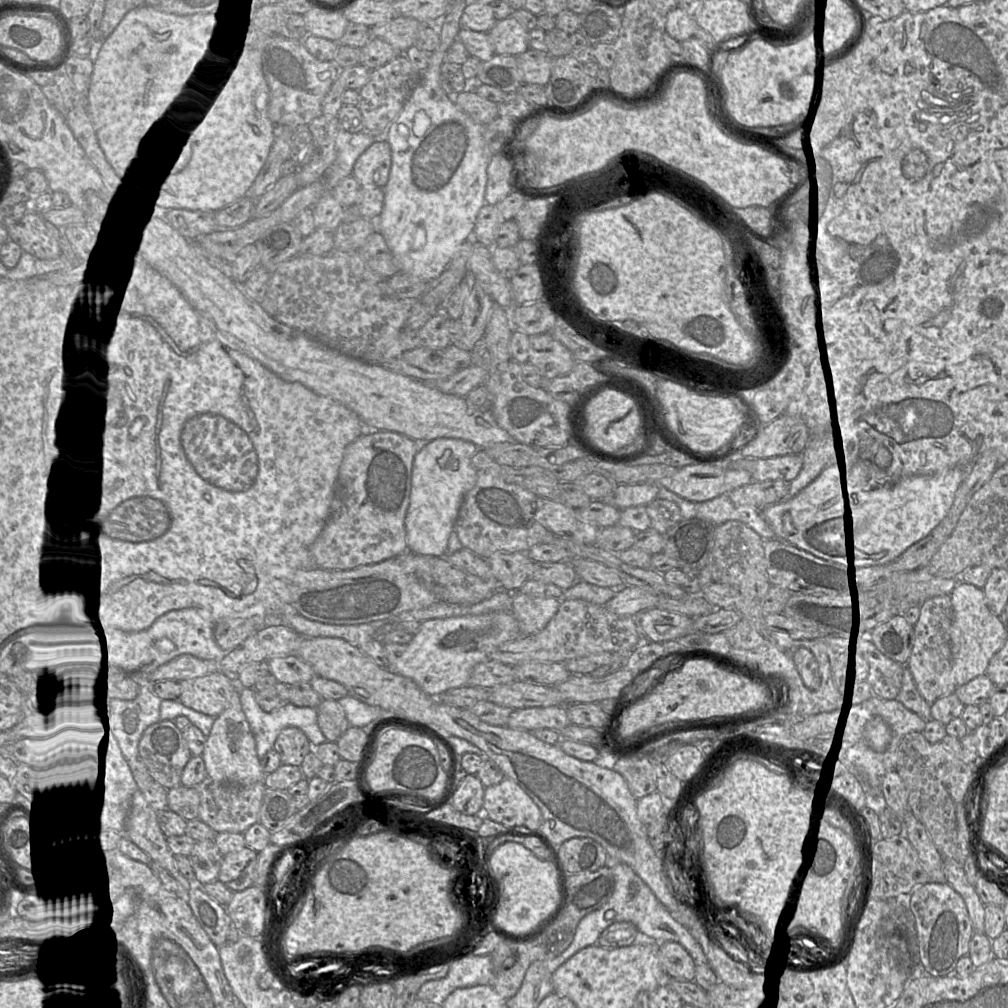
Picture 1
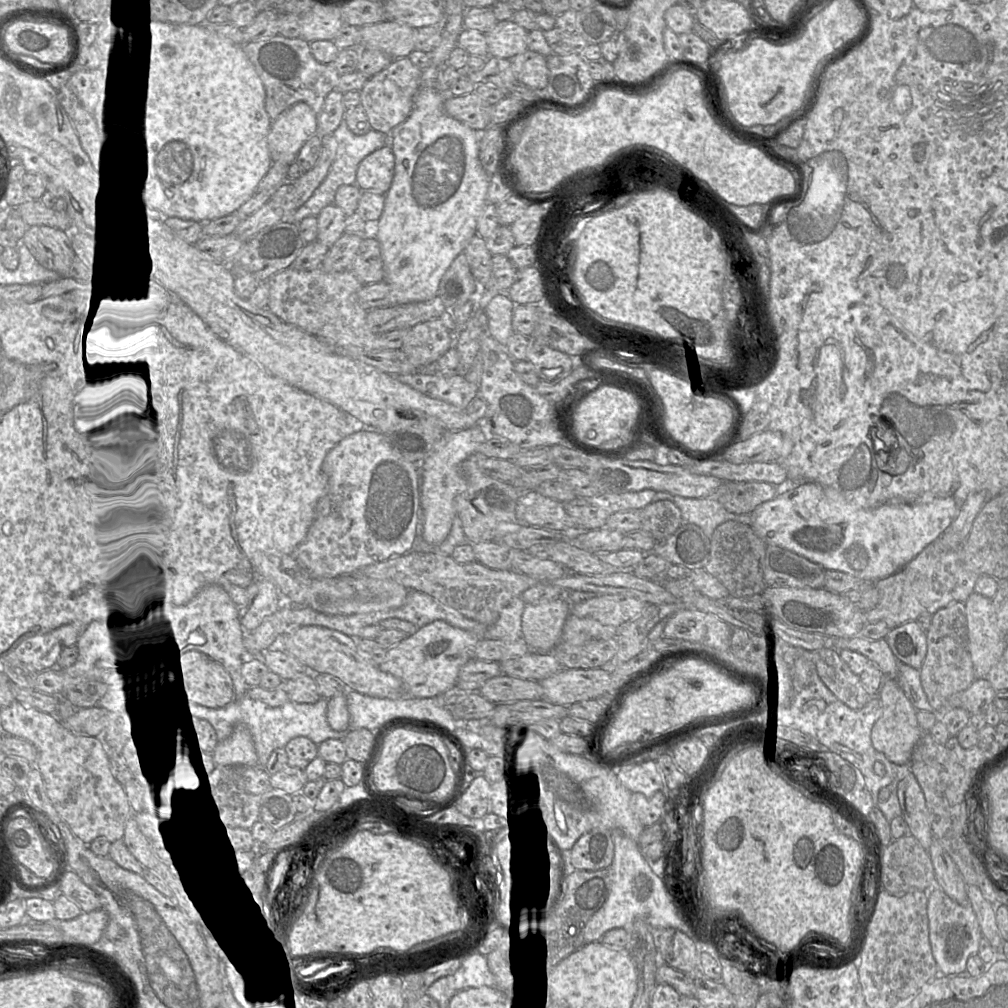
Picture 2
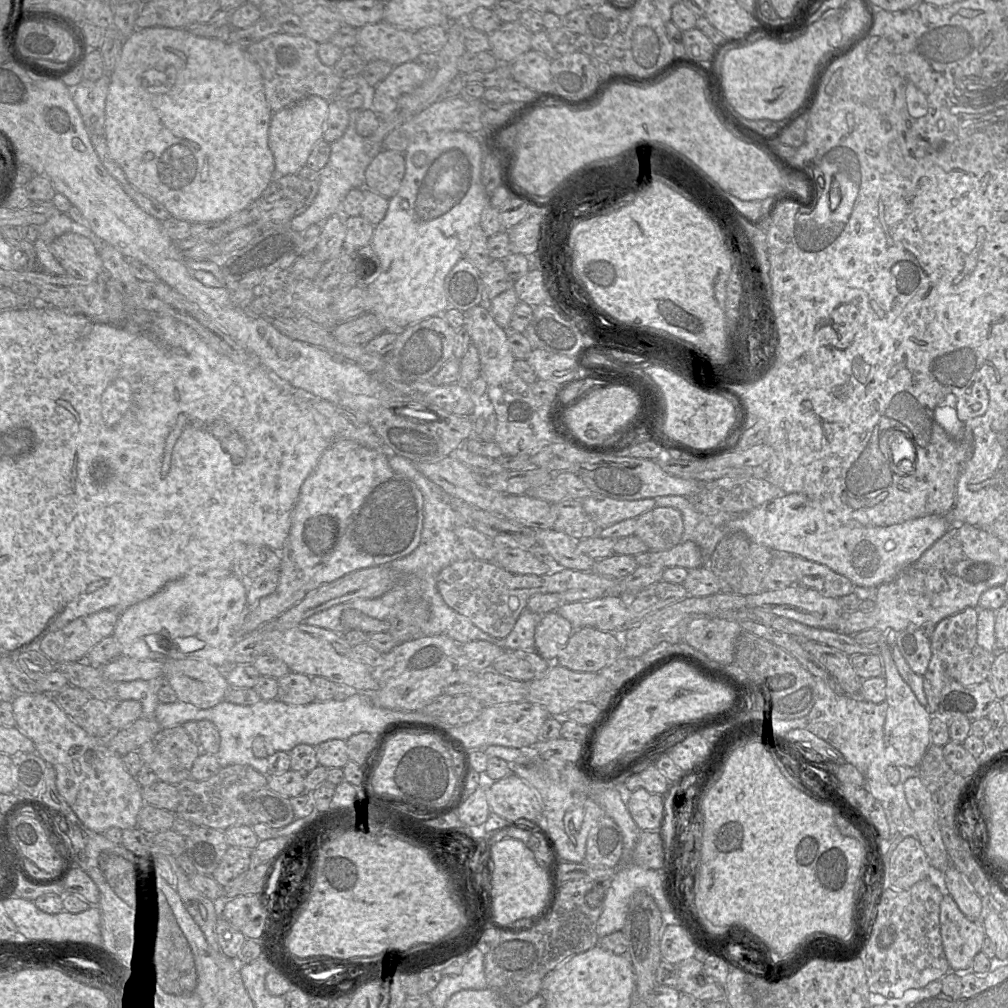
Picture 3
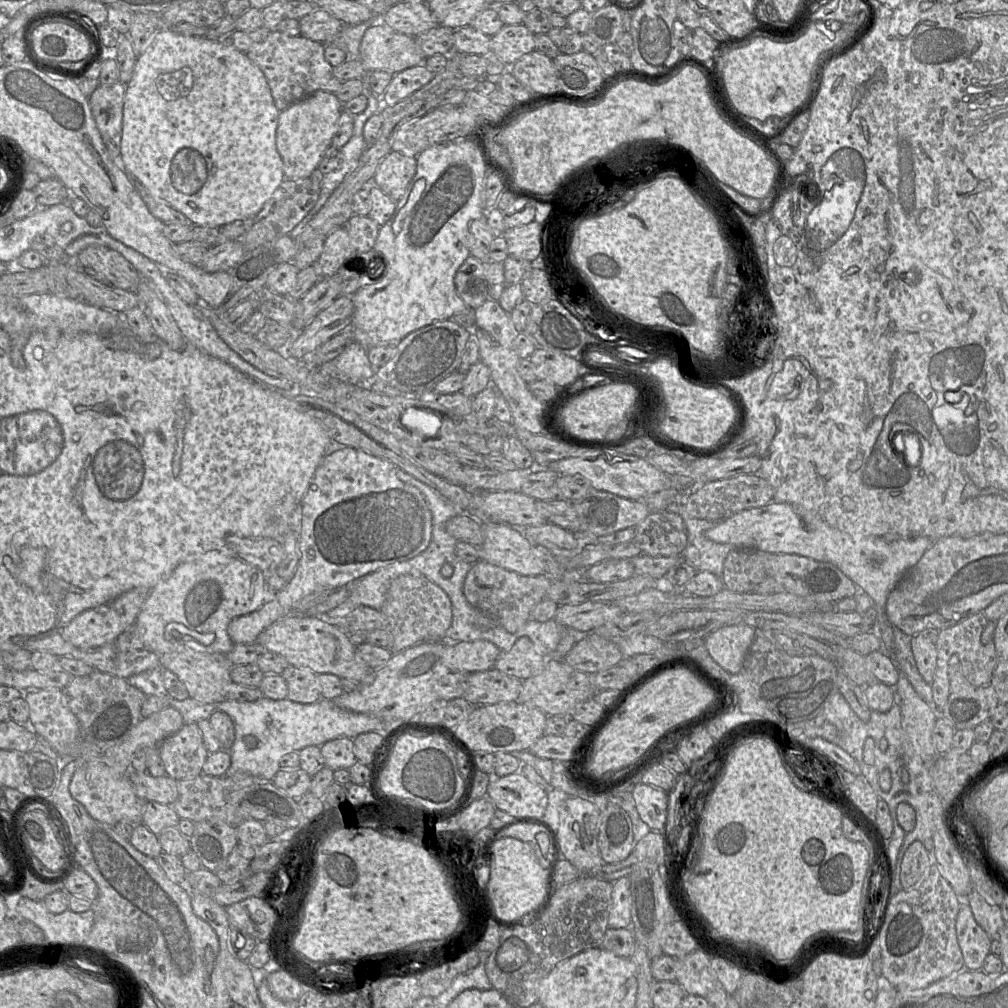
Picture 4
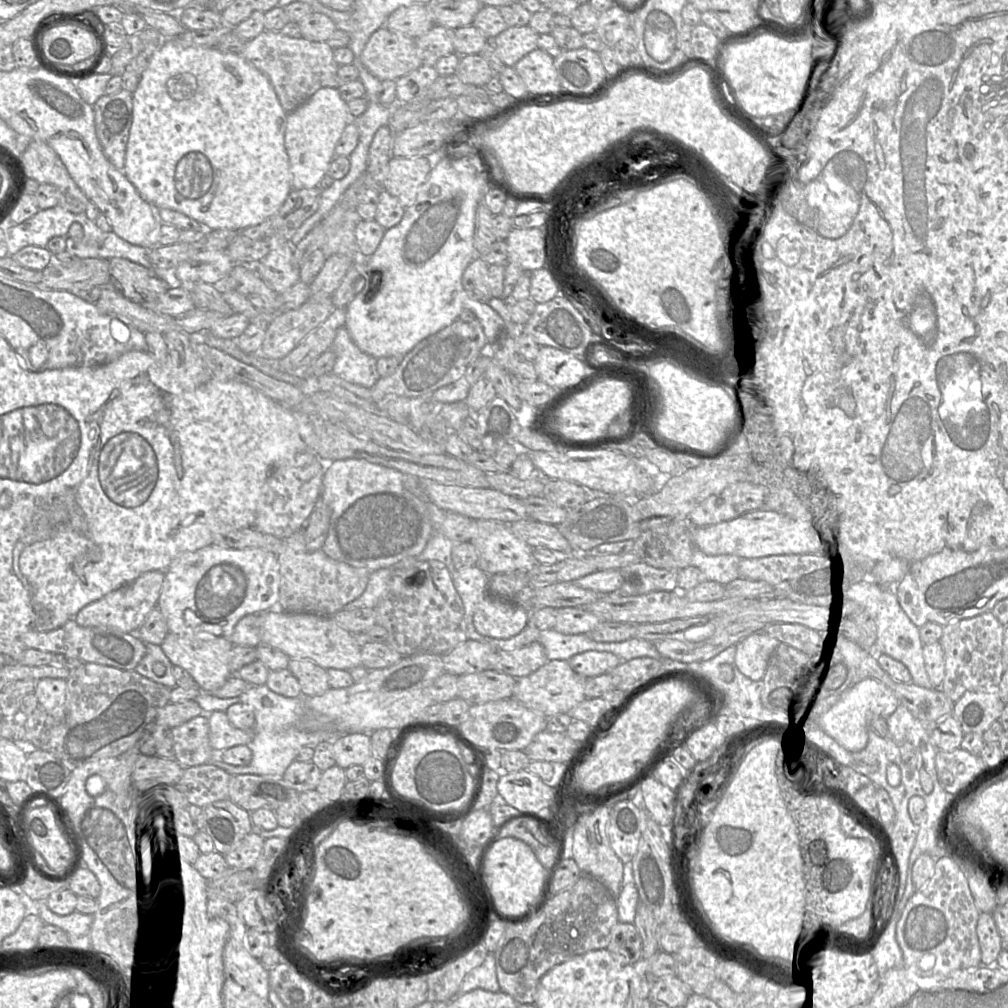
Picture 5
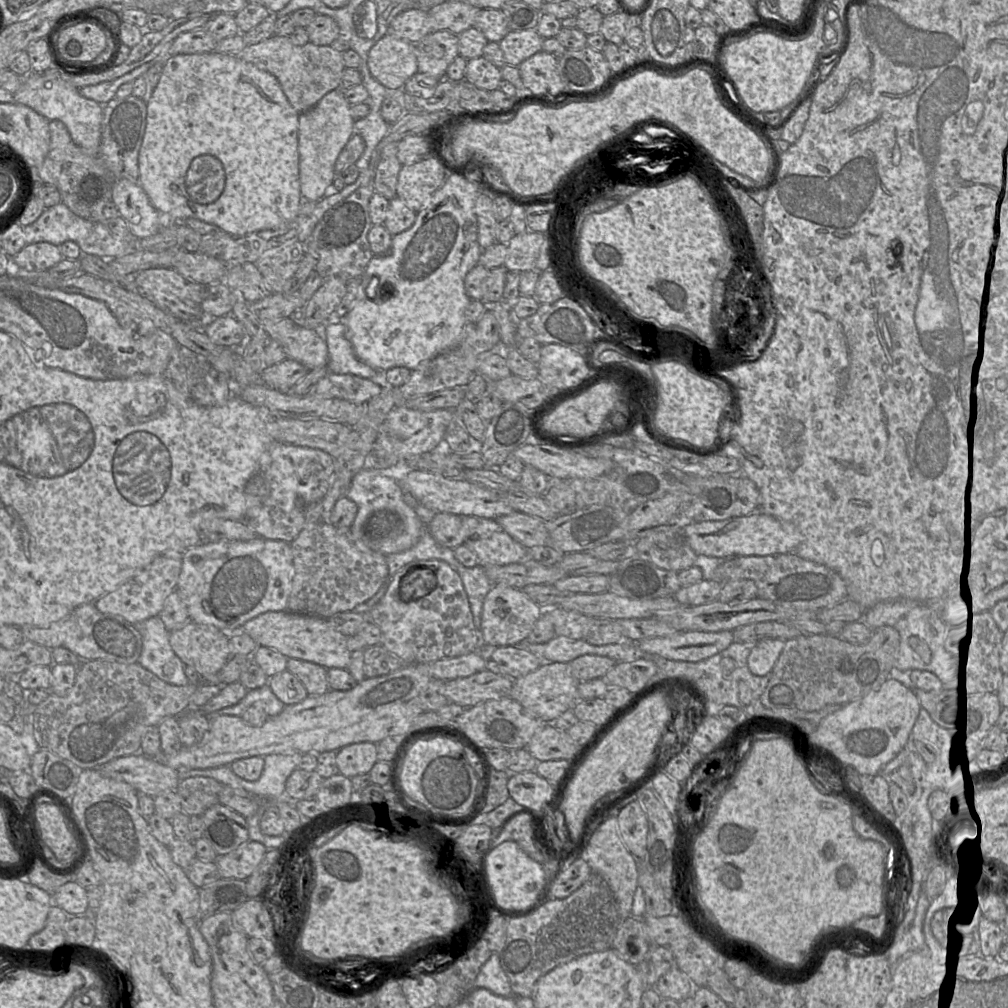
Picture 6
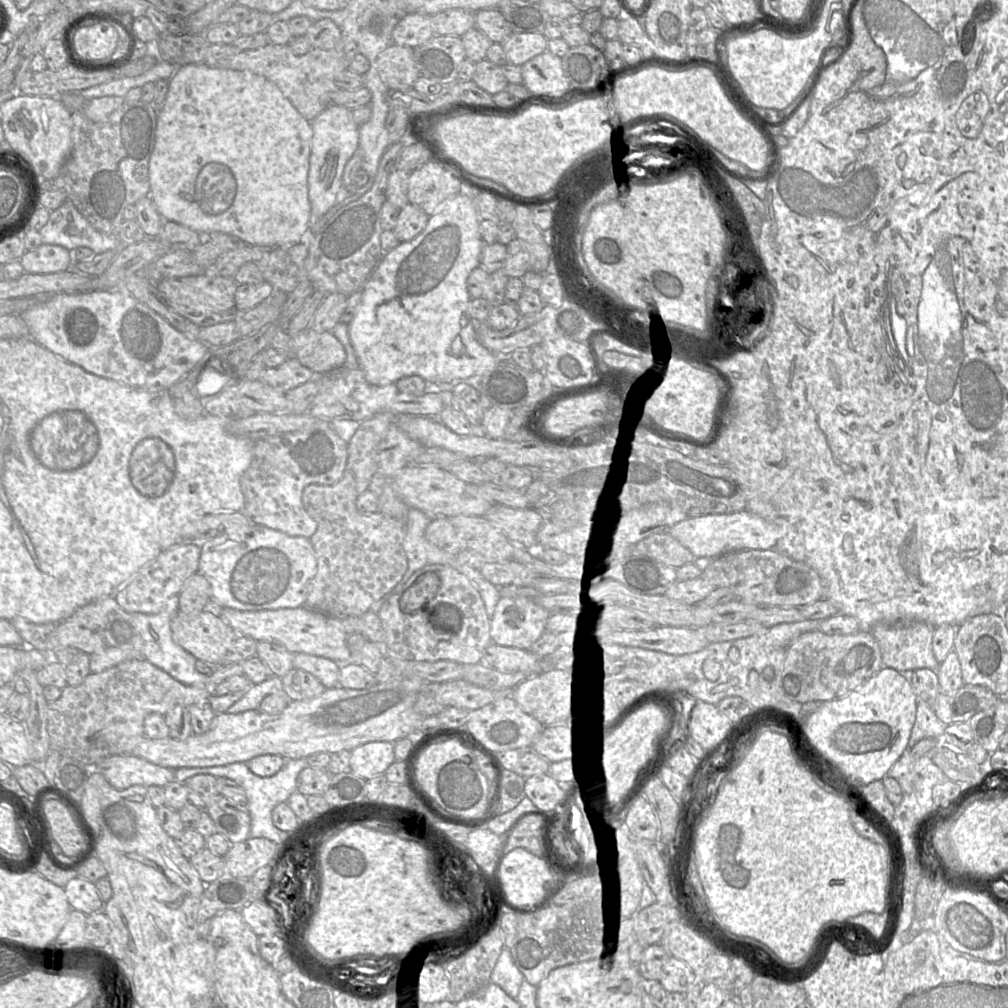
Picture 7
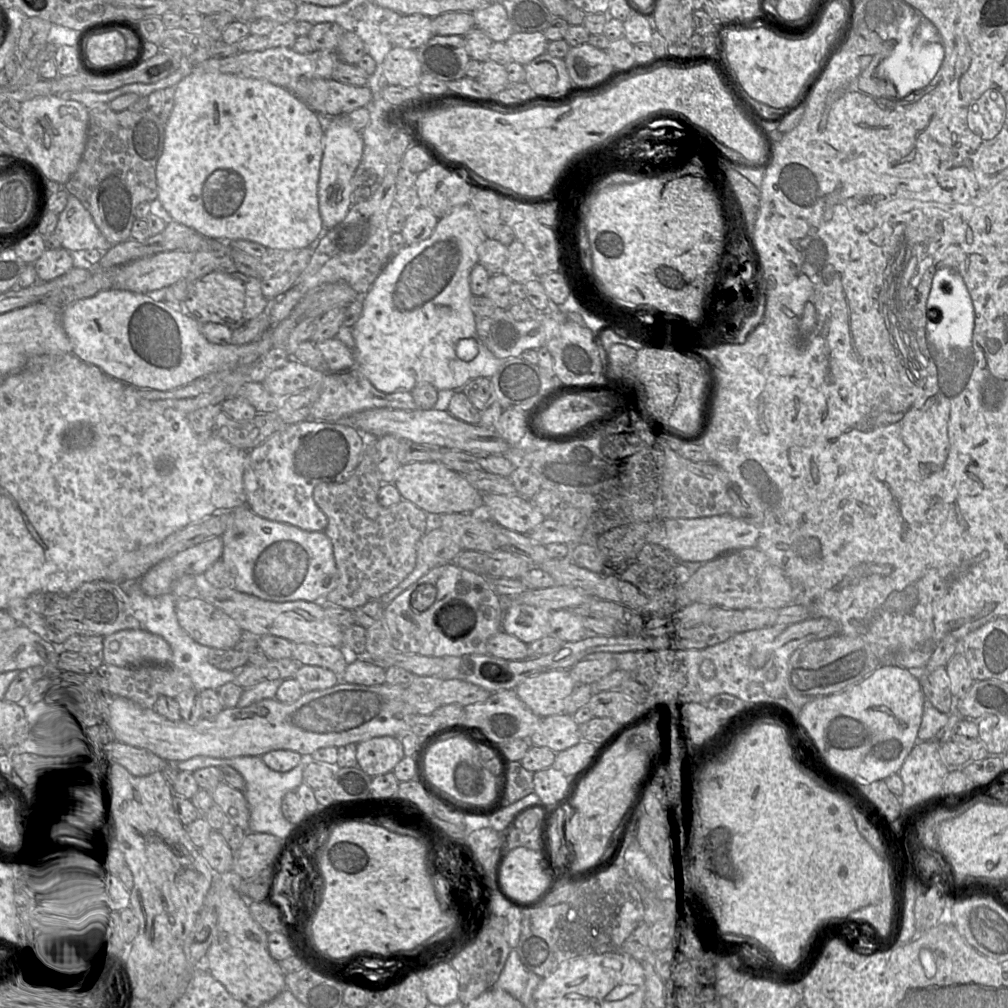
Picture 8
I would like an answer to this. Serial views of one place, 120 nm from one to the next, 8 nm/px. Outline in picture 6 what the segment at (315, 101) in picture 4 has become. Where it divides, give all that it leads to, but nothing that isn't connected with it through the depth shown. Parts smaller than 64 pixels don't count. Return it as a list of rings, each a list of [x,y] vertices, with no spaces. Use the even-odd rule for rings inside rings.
[[[340,89],[330,91],[313,108],[299,115],[299,179],[303,200],[318,202],[328,195],[336,176],[336,160],[355,132],[356,121],[351,115],[351,105]]]

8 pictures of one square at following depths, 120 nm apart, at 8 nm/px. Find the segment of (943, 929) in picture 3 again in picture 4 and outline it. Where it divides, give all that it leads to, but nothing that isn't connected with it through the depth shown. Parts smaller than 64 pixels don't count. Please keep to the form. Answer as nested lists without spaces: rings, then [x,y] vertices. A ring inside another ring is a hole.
[[[962,901],[956,918],[956,935],[963,955],[965,969],[982,970],[986,956],[991,952],[992,938],[977,923],[966,901]]]

